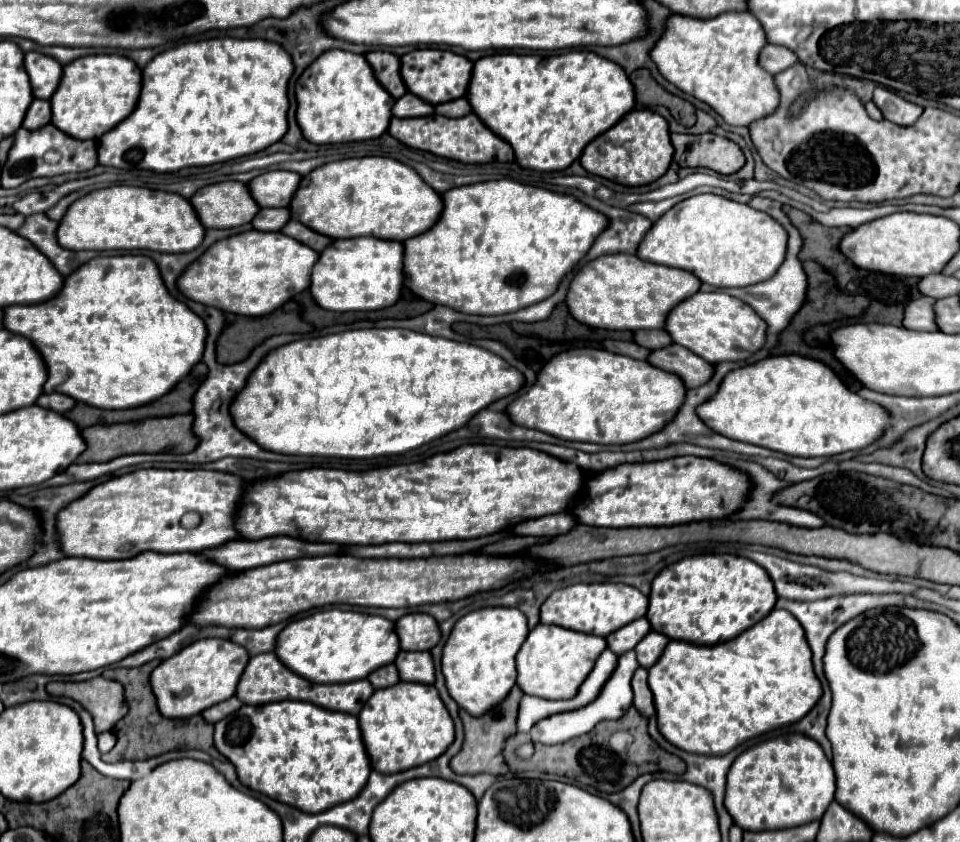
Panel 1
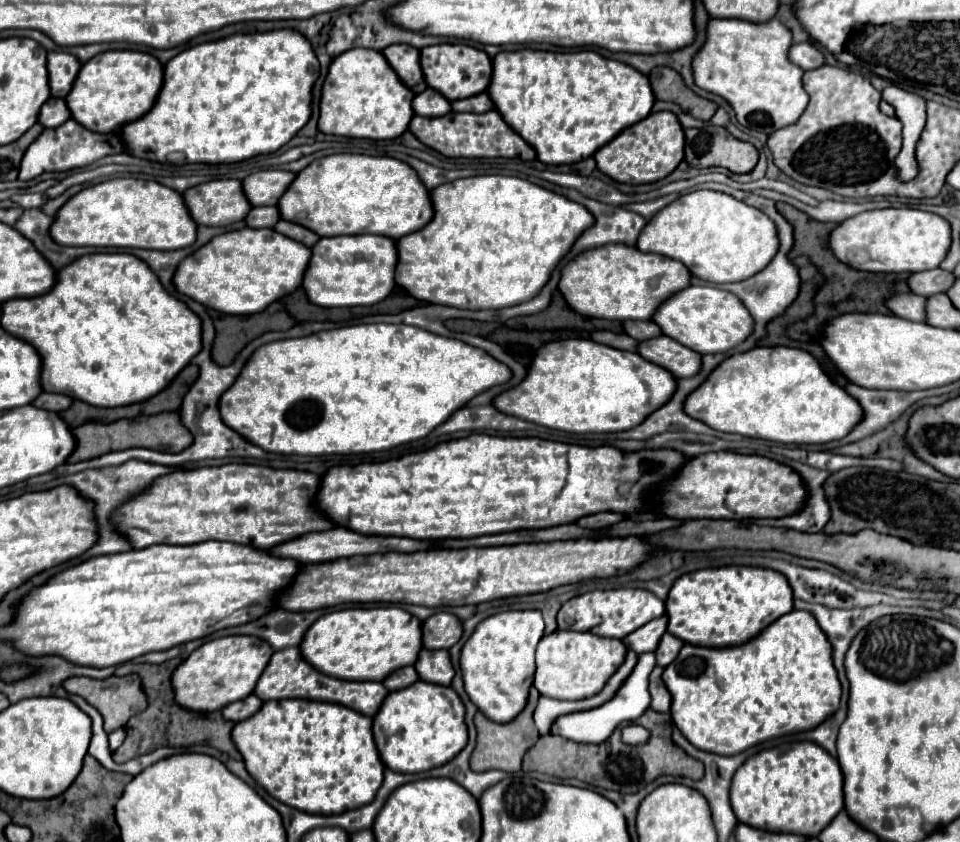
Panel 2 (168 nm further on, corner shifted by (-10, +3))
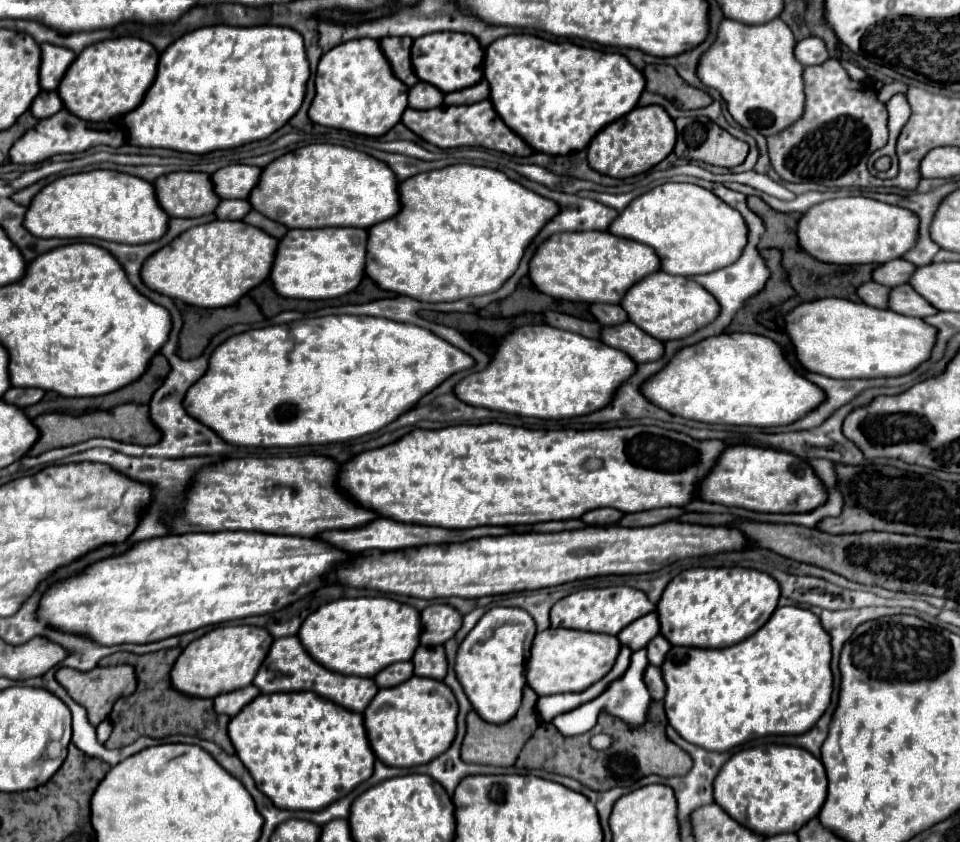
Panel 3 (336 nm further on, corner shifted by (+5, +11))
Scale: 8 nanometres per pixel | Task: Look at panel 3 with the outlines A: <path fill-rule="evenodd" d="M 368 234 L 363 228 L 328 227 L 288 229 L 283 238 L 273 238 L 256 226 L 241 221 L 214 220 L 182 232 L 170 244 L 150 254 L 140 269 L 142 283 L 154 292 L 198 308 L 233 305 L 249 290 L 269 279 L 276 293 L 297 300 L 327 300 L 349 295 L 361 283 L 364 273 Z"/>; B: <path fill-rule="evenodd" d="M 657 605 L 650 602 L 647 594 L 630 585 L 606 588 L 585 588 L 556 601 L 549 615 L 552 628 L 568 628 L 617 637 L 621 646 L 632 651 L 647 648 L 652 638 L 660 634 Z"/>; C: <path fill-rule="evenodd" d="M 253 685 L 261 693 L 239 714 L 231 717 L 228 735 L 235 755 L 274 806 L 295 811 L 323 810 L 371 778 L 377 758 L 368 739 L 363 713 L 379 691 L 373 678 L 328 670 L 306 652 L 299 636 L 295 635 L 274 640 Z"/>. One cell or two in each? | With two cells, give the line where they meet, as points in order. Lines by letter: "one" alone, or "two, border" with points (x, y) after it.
A: two, border (279, 239), (273, 253), (269, 278)
B: two, border (655, 611), (633, 621), (617, 636)
C: two, border (261, 693), (310, 690), (319, 693), (323, 697), (327, 697), (347, 709), (362, 713)

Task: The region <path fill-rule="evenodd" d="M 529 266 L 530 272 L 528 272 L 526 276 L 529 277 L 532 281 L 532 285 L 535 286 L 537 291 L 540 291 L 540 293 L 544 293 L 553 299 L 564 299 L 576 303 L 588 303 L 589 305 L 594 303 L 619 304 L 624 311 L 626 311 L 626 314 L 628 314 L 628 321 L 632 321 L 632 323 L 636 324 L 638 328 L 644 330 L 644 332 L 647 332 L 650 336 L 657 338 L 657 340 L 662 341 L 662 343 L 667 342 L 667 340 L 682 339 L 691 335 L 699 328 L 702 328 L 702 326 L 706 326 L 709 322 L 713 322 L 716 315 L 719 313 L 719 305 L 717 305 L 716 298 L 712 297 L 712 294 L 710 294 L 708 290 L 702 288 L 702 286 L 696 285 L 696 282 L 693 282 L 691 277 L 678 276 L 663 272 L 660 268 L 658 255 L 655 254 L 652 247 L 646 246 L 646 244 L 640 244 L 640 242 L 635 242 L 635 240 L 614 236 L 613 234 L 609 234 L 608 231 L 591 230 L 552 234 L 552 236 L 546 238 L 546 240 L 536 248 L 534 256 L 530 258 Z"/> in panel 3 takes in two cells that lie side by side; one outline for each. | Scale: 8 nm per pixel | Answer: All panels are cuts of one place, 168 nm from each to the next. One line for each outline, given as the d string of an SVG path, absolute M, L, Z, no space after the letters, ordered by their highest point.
M600 230L552 234L536 248L529 266L530 272L526 276L540 293L553 299L589 305L620 305L629 288L661 269L652 247Z
M661 269L629 288L620 306L628 314L628 321L632 321L662 343L691 335L702 326L713 322L719 313L716 298L702 286L696 285L691 277L668 274Z

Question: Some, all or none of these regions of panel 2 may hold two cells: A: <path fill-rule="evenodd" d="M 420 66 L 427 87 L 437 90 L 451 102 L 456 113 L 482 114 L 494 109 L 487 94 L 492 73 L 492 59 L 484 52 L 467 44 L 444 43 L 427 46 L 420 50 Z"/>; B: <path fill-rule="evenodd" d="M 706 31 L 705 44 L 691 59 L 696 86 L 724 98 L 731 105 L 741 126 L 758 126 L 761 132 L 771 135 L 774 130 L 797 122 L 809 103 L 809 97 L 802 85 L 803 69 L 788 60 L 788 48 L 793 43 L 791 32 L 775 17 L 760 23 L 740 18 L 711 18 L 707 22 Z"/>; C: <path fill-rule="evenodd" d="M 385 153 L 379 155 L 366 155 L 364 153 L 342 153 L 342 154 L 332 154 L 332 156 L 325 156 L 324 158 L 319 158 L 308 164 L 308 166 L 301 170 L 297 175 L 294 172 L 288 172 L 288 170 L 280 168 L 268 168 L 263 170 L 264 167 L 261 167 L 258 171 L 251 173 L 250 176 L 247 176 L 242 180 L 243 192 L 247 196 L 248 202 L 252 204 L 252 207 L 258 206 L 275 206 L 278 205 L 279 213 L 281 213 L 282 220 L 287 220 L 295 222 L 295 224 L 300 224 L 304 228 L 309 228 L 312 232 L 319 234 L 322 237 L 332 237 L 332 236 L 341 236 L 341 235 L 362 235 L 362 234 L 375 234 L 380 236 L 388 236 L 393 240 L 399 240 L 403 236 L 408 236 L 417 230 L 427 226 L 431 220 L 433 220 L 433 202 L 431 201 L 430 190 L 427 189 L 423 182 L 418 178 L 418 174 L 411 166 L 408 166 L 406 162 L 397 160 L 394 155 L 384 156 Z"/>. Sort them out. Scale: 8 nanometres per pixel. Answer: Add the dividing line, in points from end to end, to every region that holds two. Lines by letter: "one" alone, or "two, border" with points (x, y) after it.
A: two, border (486, 91), (481, 91), (468, 97), (456, 98), (451, 102)
B: one
C: two, border (296, 175), (279, 198), (278, 204)

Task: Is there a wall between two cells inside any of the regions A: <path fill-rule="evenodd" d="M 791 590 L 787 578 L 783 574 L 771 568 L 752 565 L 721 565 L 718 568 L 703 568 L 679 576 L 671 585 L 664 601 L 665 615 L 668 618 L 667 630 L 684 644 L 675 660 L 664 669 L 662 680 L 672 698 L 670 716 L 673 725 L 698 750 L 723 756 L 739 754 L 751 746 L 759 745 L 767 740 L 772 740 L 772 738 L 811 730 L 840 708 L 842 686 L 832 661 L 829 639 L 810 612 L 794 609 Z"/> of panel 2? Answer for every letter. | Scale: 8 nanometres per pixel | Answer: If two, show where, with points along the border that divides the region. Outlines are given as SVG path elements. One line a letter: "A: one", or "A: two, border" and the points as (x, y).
A: two, border (794, 609), (787, 611), (754, 636), (739, 644), (726, 647), (708, 647), (684, 643)

